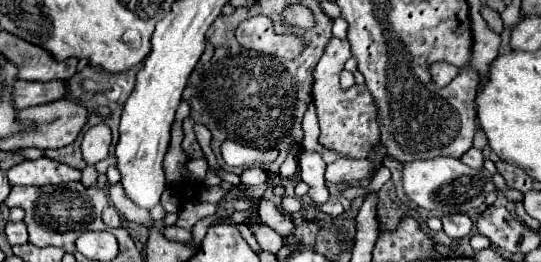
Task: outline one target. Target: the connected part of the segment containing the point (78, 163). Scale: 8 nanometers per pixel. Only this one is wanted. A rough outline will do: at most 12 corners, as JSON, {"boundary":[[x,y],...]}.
{"boundary":[[80,136],[66,148],[46,150],[48,158],[82,170]]}

